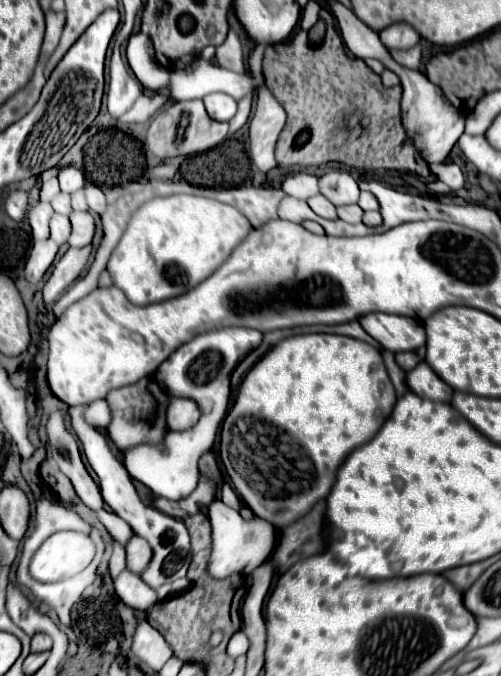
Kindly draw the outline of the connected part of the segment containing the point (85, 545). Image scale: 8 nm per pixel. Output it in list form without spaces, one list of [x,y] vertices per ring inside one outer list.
[[[55,532],[35,552],[29,572],[39,582],[59,582],[79,574],[95,556],[93,540],[83,532]]]

